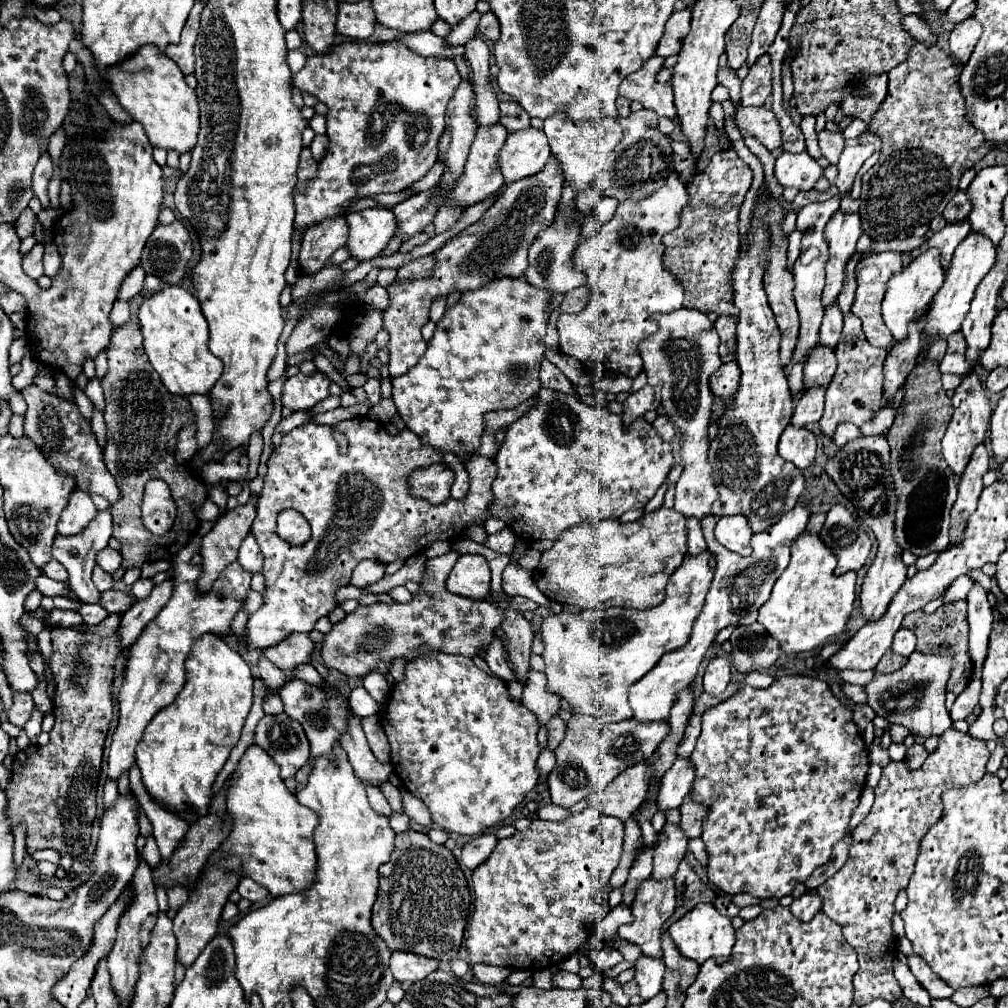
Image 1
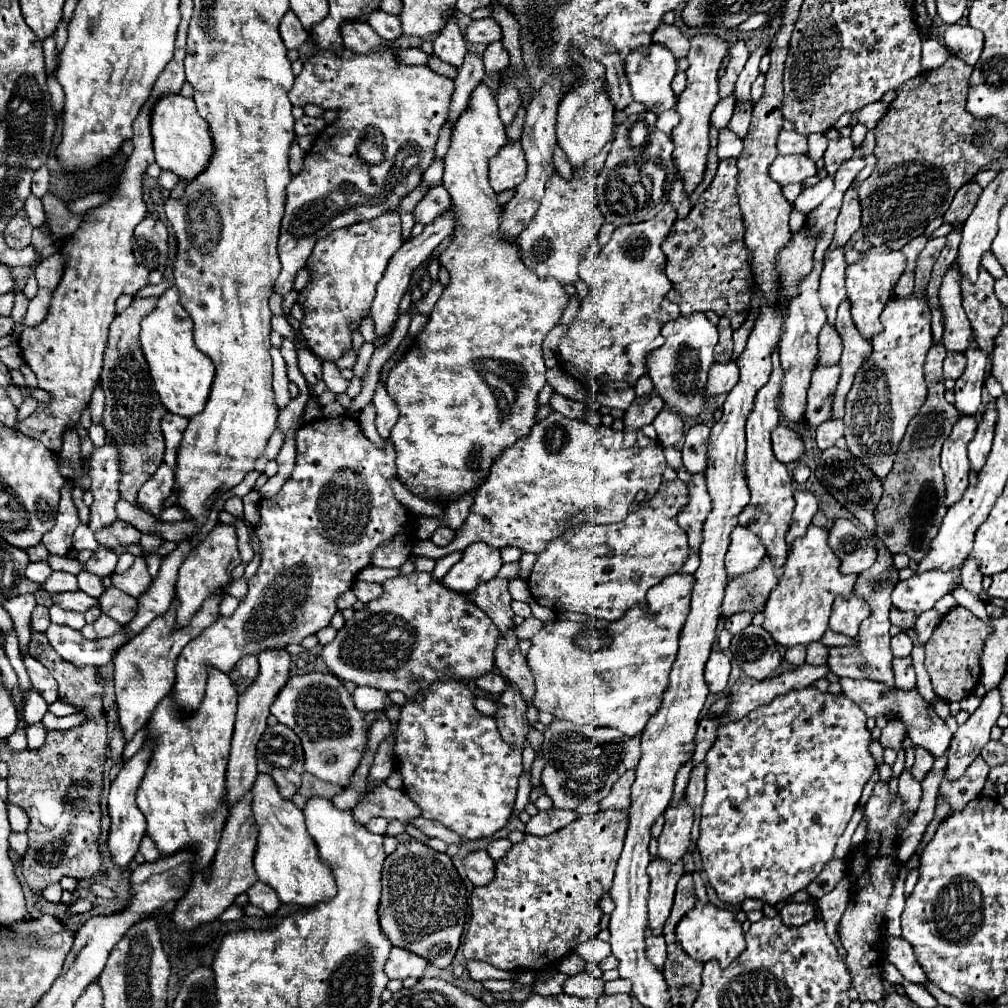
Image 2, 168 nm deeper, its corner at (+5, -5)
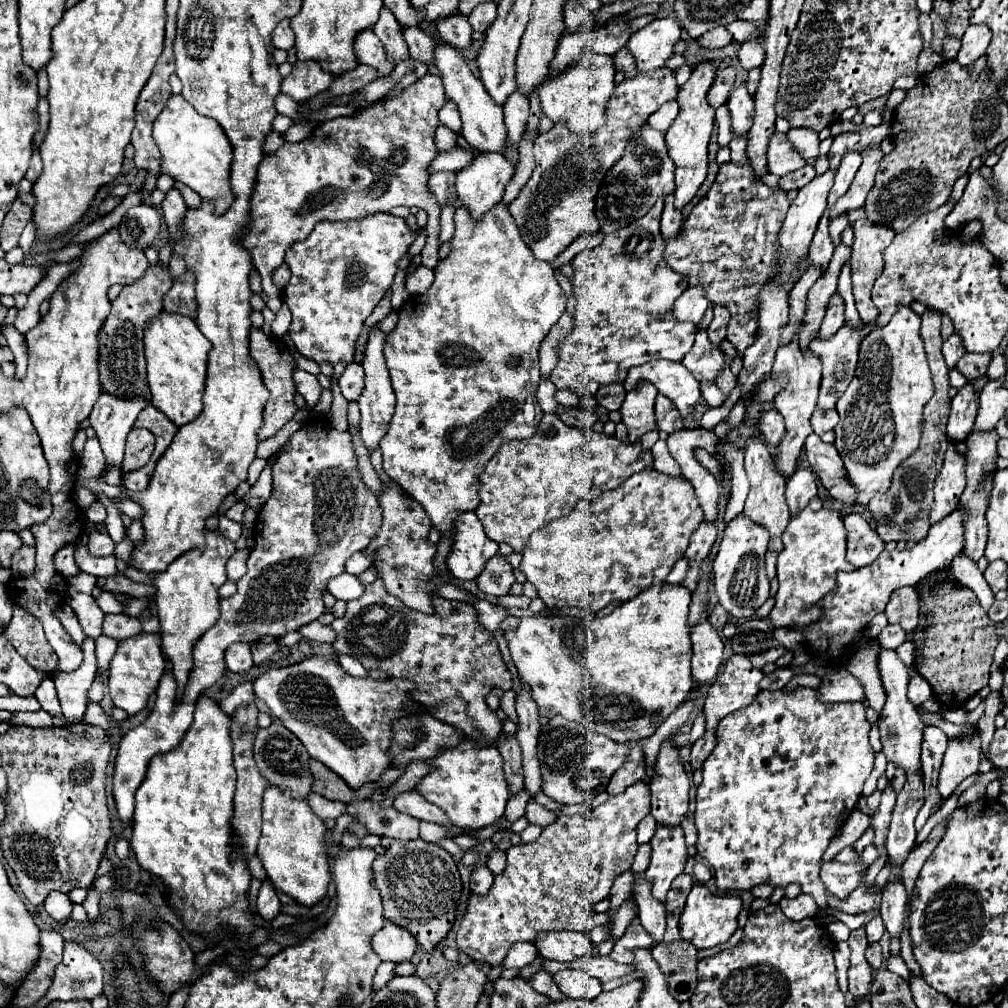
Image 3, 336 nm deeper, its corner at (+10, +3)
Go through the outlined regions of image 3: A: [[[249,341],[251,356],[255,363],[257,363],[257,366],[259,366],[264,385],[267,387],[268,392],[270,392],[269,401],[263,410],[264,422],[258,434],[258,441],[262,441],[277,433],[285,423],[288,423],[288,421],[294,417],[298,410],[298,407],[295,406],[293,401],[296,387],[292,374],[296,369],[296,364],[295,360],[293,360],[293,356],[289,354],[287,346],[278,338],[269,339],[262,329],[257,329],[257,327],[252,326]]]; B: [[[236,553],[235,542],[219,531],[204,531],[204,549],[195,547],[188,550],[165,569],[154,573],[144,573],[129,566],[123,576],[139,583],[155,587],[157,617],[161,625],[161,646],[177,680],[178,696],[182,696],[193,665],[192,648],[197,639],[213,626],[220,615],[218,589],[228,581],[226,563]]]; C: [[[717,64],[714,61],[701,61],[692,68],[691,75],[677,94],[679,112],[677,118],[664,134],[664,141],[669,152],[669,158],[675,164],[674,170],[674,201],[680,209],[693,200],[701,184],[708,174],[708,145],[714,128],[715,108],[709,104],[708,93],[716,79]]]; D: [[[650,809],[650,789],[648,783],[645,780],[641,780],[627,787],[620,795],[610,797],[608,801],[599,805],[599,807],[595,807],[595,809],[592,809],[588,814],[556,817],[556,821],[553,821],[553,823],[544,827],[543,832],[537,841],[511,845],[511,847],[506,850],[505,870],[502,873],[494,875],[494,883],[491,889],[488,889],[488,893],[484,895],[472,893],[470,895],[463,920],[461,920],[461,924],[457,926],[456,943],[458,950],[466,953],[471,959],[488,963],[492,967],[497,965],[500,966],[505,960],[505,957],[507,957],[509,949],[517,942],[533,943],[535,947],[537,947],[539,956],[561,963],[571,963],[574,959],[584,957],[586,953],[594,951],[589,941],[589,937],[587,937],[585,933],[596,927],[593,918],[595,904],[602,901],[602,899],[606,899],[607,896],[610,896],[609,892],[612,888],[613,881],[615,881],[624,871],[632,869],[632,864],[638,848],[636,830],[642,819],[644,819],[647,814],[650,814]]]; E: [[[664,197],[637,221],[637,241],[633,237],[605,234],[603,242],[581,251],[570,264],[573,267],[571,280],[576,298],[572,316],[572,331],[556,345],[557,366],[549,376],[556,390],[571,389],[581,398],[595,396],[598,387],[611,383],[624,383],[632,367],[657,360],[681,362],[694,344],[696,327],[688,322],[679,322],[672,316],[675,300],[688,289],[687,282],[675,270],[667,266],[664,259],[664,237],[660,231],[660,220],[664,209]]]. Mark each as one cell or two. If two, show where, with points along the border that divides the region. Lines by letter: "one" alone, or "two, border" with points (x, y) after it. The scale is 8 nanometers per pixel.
A: one
B: one
C: one
D: two, border (584, 933), (577, 930), (544, 932), (537, 938), (534, 944)
E: one

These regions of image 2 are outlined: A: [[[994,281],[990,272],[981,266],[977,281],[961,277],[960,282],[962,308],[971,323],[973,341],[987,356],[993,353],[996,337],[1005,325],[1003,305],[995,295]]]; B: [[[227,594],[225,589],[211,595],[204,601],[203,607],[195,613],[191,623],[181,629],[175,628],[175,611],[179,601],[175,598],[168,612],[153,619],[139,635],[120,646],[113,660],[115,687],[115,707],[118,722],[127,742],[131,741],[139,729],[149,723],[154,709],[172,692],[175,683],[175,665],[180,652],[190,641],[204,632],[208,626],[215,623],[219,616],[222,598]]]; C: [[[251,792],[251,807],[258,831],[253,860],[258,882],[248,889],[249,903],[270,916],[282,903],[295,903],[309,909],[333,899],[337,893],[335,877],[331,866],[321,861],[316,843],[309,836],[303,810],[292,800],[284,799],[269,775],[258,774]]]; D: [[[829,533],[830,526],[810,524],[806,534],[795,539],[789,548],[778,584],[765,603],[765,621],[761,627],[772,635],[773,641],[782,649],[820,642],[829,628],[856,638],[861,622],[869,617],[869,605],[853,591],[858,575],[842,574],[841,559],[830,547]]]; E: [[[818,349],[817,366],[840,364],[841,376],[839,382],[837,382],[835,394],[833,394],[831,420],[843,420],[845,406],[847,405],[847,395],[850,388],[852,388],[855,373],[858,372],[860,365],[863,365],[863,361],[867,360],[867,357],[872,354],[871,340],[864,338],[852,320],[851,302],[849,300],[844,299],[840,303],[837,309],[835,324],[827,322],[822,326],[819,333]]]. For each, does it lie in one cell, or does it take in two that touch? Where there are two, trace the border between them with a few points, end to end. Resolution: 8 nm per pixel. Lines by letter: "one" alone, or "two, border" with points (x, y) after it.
A: one
B: one
C: two, border (258, 880), (268, 884), (282, 902)
D: two, border (852, 589), (846, 596), (839, 595), (833, 601), (828, 619), (829, 627)
E: two, border (835, 324), (834, 326), (841, 344), (839, 363)

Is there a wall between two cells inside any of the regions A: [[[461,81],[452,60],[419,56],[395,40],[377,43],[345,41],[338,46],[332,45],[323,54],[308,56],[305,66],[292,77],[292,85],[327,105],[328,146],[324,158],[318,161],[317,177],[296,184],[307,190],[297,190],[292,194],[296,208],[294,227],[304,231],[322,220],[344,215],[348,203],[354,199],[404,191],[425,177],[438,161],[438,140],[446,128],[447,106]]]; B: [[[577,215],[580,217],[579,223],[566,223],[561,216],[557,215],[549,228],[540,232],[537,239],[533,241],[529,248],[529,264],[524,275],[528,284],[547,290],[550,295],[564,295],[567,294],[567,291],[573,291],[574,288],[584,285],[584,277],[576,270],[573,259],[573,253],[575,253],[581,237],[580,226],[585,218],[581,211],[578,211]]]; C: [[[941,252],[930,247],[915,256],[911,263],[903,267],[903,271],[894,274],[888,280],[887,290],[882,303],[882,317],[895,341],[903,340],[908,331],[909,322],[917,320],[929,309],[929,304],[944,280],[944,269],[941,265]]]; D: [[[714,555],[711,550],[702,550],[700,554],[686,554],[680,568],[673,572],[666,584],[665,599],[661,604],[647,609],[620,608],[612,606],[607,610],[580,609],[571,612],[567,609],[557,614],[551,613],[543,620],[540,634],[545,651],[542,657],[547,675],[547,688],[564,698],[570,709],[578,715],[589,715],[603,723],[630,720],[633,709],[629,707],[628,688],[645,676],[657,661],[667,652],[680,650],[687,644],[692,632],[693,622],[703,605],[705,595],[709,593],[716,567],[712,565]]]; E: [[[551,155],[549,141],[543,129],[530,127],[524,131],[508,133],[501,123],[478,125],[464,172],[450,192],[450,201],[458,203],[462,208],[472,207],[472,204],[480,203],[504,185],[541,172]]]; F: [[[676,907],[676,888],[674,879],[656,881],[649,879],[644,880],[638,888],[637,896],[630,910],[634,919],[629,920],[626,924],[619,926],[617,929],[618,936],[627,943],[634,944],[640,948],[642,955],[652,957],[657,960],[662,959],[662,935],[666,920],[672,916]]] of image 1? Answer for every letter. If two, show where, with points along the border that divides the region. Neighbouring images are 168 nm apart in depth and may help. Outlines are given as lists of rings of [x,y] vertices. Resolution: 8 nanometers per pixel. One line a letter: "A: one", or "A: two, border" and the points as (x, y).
A: one
B: one
C: one
D: one
E: two, border (508, 133), (497, 154), (497, 163), (504, 184)
F: one

